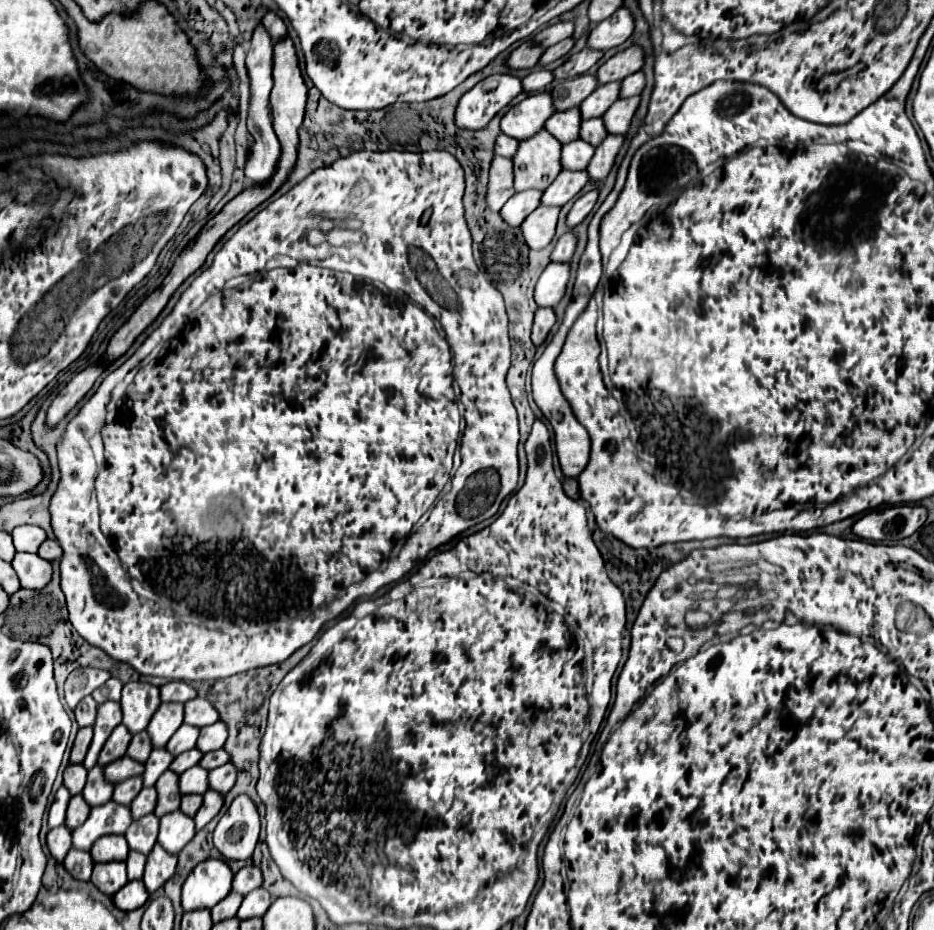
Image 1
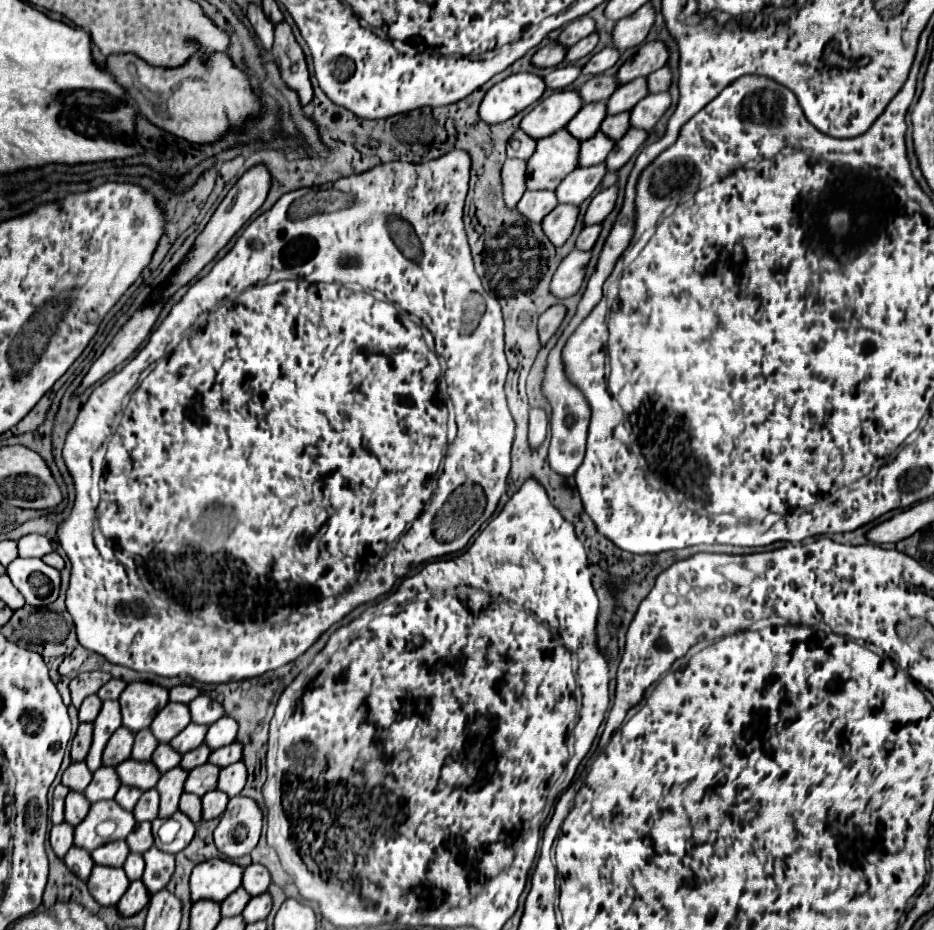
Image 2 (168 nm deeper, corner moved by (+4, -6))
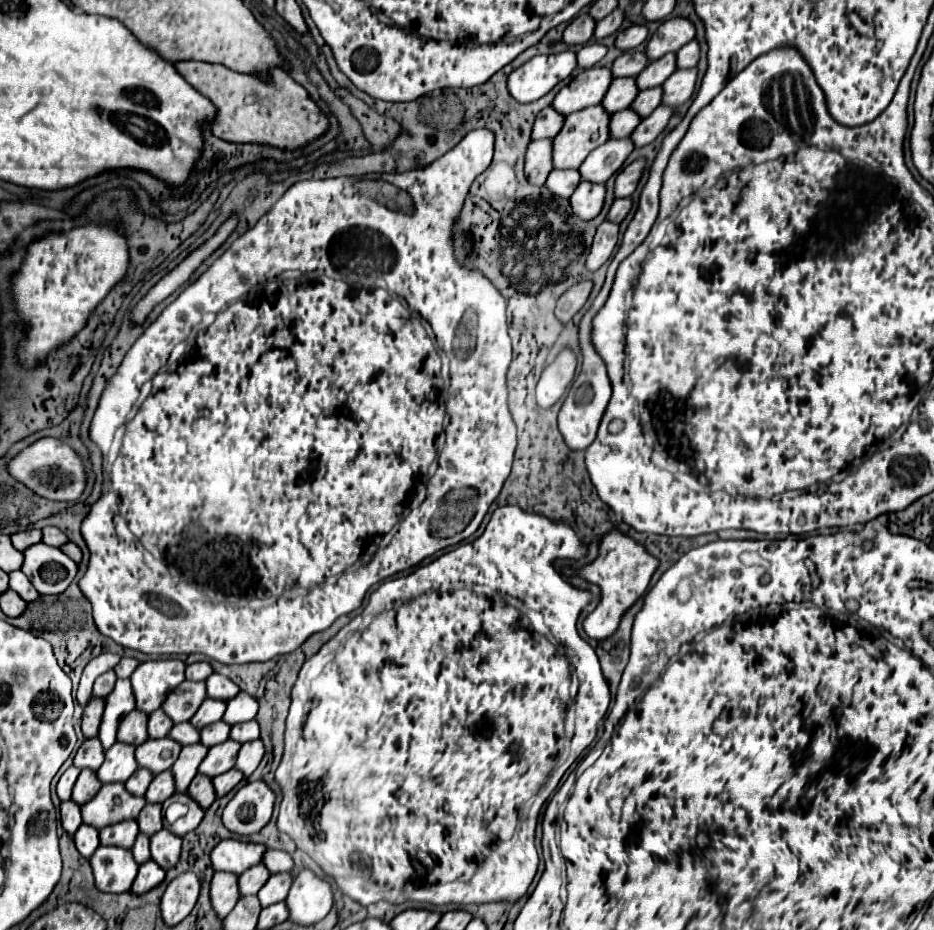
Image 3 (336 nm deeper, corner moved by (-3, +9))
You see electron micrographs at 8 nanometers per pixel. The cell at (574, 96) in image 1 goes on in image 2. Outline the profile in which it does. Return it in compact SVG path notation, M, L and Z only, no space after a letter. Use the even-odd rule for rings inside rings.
M596 74L588 82L584 82L576 92L580 92L580 98L584 100L584 104L590 104L596 100L608 100L610 94L616 90L616 86L618 82L614 76Z

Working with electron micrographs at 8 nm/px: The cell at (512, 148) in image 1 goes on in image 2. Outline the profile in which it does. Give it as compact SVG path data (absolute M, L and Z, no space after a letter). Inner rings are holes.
M522 130L512 134L512 140L508 140L508 148L506 148L506 156L508 158L520 158L520 160L528 160L532 156L536 148L536 140L530 138L528 134L524 134Z

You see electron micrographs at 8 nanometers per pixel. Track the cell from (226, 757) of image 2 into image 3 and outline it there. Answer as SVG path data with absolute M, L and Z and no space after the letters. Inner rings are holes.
M255 719L239 723L231 729L231 739L239 741L239 743L247 743L247 741L255 741L259 739L259 723Z

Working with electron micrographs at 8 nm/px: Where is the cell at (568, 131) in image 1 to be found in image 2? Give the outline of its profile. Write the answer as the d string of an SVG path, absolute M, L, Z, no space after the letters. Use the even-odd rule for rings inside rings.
M604 102L586 104L564 128L568 128L568 132L572 132L572 136L576 136L576 140L584 142L598 132L600 122L604 118L606 118L606 104Z

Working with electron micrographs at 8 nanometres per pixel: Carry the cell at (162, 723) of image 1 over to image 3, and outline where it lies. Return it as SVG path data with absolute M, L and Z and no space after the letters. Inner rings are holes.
M183 681L177 689L173 689L163 701L161 709L173 719L173 723L183 723L193 717L203 699L207 697L205 681Z

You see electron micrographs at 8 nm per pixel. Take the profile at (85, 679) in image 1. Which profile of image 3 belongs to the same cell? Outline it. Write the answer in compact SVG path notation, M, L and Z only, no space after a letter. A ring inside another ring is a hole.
M103 653L103 655L99 655L99 657L95 657L95 659L91 659L91 661L87 663L87 667L83 669L83 675L81 675L79 689L77 689L77 701L79 701L81 705L85 705L85 703L91 699L91 689L93 689L95 679L97 679L99 675L103 675L105 671L113 669L113 667L119 663L117 657L119 657L119 655L115 655L115 653Z

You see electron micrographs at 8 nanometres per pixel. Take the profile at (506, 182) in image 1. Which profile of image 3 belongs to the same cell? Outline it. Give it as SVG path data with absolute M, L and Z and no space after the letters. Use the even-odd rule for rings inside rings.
M551 139L531 141L525 159L525 175L533 185L545 185L547 173L551 173Z

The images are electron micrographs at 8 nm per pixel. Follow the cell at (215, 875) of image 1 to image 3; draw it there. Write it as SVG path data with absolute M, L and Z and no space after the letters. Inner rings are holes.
M229 839L229 841L221 841L213 849L211 863L215 871L227 871L227 873L241 875L249 867L257 865L263 859L265 851L267 851L265 845Z

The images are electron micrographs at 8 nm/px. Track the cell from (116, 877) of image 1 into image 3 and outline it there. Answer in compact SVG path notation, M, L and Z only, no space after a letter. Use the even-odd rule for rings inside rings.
M99 847L89 861L97 889L103 893L129 891L139 869L135 859L131 857L131 851L119 847Z

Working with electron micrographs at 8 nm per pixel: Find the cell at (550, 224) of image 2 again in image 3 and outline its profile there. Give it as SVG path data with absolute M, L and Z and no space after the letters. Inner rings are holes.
M581 181L571 197L573 213L581 219L597 217L605 205L605 191L607 189L603 183L599 185L599 183L591 183L591 181Z

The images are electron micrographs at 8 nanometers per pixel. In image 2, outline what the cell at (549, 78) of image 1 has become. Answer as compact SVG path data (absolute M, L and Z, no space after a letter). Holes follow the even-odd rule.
M576 66L556 68L548 76L544 76L544 84L548 90L562 90L568 84L572 84L578 78L578 74L580 74L580 68L576 68Z

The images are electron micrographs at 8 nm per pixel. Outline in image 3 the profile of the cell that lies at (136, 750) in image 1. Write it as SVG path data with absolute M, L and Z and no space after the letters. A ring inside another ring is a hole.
M157 709L155 713L149 715L149 737L151 737L151 739L167 737L173 725L175 725L175 723L173 723L161 709Z

